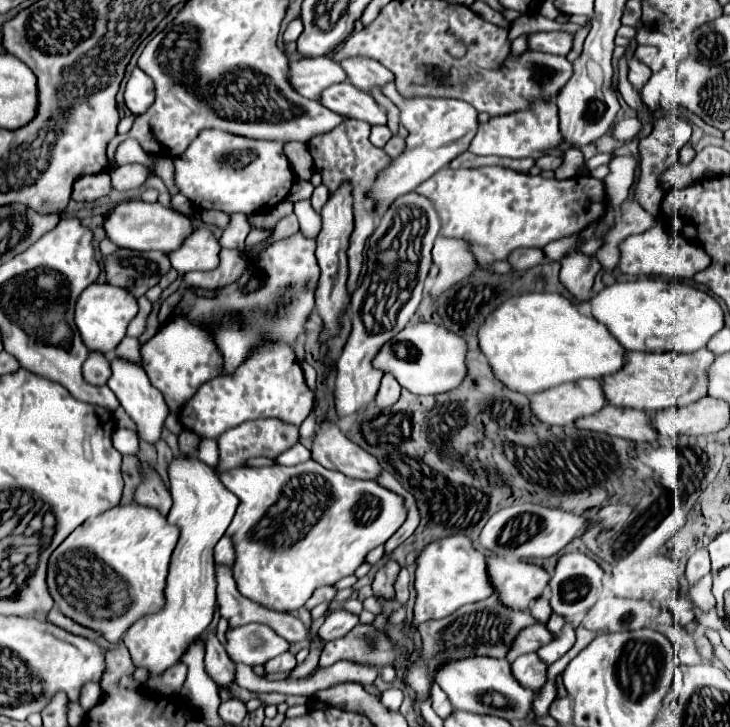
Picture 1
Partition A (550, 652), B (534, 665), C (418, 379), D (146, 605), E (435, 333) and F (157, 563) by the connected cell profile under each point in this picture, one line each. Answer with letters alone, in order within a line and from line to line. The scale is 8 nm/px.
A
B
C E
D F

